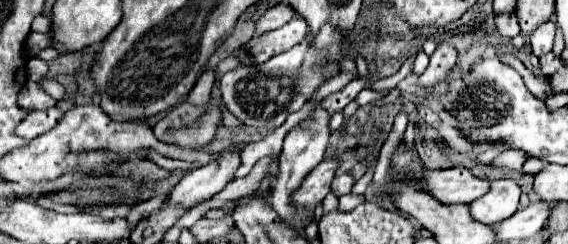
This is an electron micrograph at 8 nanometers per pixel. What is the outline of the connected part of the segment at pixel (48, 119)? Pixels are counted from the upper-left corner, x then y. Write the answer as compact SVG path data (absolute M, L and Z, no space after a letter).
M54 106L54 108L48 108L48 110L36 110L36 112L30 112L18 126L16 126L16 134L20 134L20 138L26 138L26 140L32 140L48 130L52 130L60 120L62 120L64 112Z

